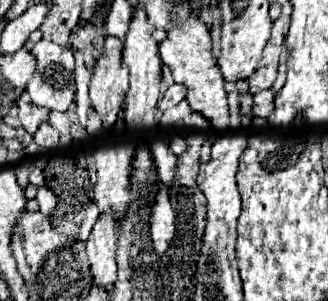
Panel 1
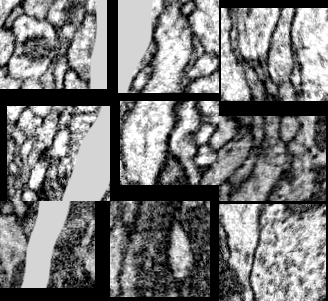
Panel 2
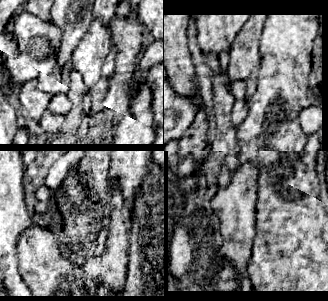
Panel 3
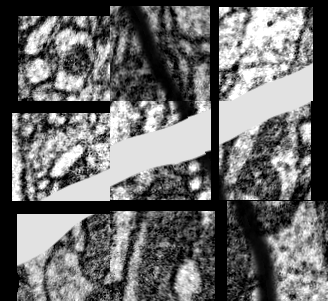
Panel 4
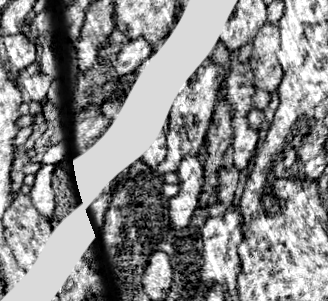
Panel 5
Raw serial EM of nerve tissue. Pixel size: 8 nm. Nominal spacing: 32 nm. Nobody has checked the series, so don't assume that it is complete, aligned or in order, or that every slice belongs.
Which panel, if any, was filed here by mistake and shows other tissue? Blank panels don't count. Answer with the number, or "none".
none

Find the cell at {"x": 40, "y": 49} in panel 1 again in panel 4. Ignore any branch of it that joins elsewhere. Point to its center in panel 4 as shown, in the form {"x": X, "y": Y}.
{"x": 76, "y": 55}

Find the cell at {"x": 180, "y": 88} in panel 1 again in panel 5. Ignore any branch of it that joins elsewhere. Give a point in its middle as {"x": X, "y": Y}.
{"x": 136, "y": 51}

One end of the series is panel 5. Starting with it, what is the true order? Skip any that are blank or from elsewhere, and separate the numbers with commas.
5, 4, 3, 2, 1

